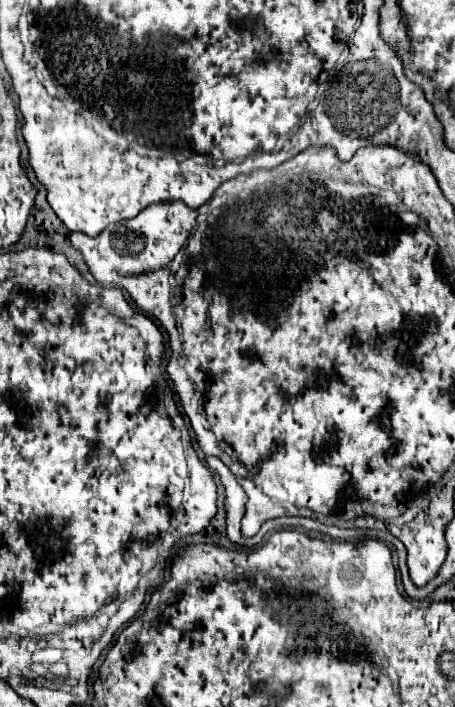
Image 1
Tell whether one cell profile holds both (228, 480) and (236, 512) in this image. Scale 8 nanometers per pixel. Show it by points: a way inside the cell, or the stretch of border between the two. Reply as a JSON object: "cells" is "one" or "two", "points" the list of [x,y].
{"cells":"one","points":[[235,496]]}

